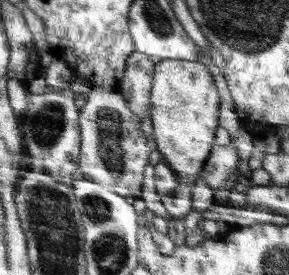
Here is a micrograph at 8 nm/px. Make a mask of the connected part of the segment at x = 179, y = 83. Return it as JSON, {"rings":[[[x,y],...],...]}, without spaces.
{"rings":[[[162,59],[157,65],[155,80],[153,83],[153,126],[155,127],[153,138],[156,140],[157,149],[164,156],[169,166],[181,177],[181,184],[172,194],[163,197],[162,202],[168,209],[172,218],[183,219],[194,207],[194,187],[198,177],[203,173],[205,165],[218,148],[218,129],[221,125],[222,89],[218,89],[218,81],[214,81],[214,73],[200,61],[188,61],[184,59]]]}

